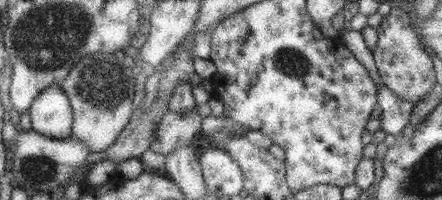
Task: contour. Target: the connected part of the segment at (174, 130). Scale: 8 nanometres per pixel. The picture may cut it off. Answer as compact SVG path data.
M197 106L184 115L172 111L163 114L156 127L156 140L150 149L165 156L179 147L191 145L195 134L201 131L202 118L197 113Z

